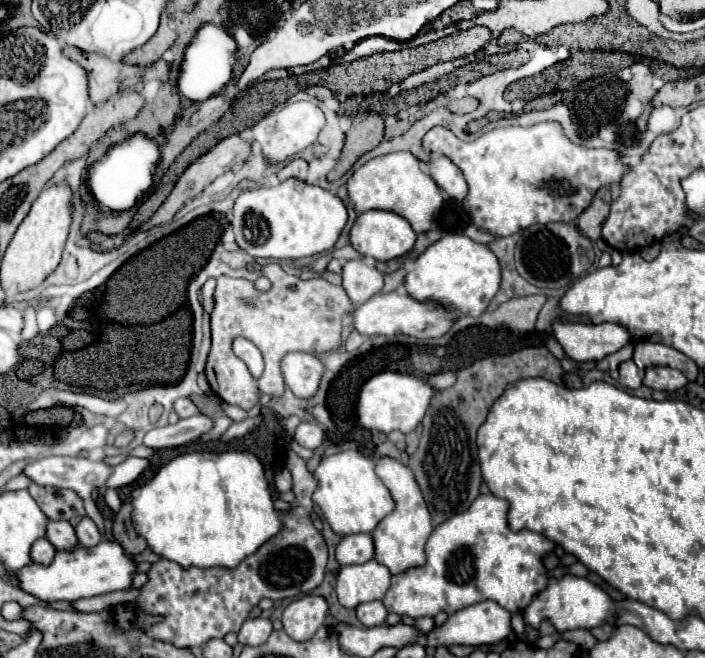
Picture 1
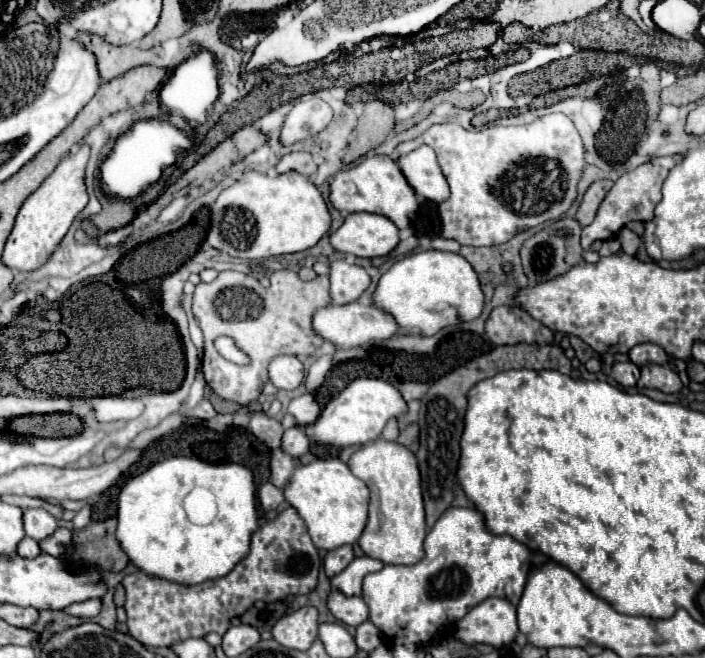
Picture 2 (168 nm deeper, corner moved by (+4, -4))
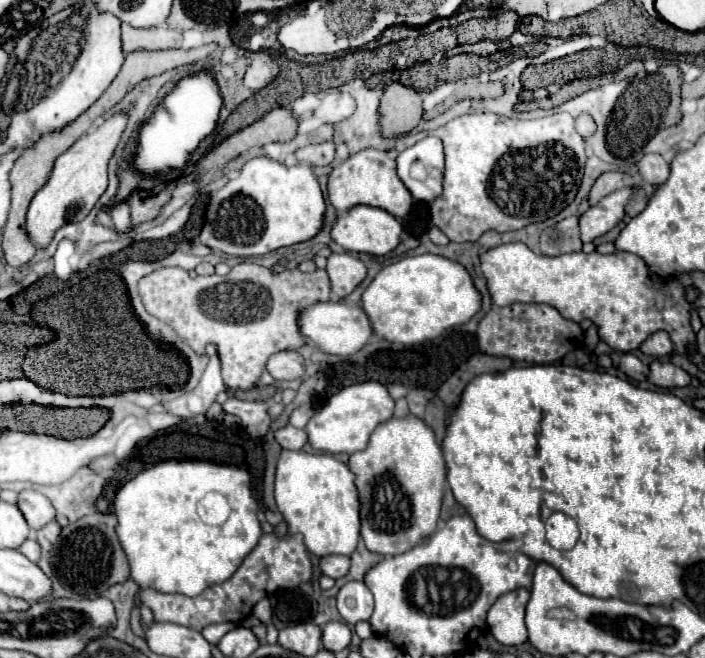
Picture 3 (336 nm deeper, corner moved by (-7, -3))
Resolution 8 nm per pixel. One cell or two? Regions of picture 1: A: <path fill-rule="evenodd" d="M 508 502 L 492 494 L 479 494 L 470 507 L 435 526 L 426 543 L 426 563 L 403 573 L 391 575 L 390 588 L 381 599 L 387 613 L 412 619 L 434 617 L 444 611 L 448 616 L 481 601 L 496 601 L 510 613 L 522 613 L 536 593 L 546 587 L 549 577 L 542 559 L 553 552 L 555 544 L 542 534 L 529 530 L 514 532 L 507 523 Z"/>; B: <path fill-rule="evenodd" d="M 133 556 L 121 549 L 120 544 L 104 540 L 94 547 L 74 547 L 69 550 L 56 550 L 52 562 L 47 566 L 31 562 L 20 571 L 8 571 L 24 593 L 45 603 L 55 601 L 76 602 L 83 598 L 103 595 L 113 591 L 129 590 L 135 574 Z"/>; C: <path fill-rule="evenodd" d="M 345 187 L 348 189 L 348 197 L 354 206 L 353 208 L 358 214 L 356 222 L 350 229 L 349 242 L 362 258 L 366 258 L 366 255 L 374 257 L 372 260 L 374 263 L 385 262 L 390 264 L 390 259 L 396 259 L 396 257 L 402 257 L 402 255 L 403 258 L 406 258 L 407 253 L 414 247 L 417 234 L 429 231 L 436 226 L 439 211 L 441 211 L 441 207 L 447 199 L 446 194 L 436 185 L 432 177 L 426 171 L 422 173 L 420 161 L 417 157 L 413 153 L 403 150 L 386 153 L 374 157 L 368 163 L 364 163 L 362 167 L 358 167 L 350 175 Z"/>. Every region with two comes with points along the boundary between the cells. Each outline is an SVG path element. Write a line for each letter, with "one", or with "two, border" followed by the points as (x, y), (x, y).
A: one
B: one
C: two, border (358, 214), (371, 208), (392, 210), (399, 214), (416, 234)

